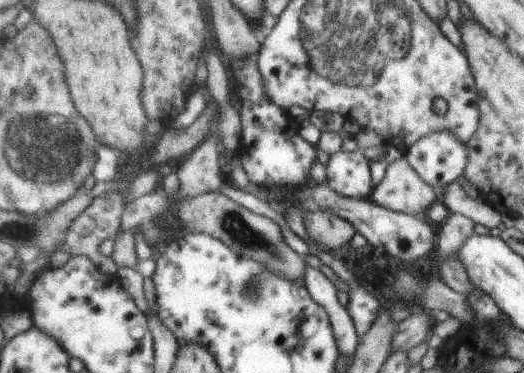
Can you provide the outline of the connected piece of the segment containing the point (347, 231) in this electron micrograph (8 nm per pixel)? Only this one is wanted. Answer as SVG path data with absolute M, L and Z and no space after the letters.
M324 210L309 212L304 216L303 225L310 239L318 246L327 246L332 250L348 244L355 233L355 228L348 221Z

